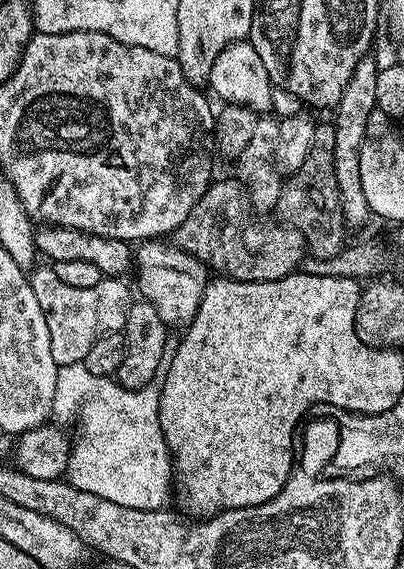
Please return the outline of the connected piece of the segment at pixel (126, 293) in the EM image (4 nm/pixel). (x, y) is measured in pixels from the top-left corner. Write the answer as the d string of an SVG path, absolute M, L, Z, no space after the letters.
M35 266L29 272L28 278L32 285L32 293L36 293L36 301L40 301L40 313L44 313L44 321L48 321L48 337L52 341L52 361L56 361L59 366L72 365L73 363L81 363L82 359L88 353L88 349L92 349L92 345L96 345L96 341L100 341L100 337L105 335L113 335L121 332L126 325L128 317L128 309L132 302L132 287L125 282L122 277L104 277L96 285L92 285L92 289L76 289L73 285L64 285L64 281L60 281L60 277L56 277L56 273L49 266Z

